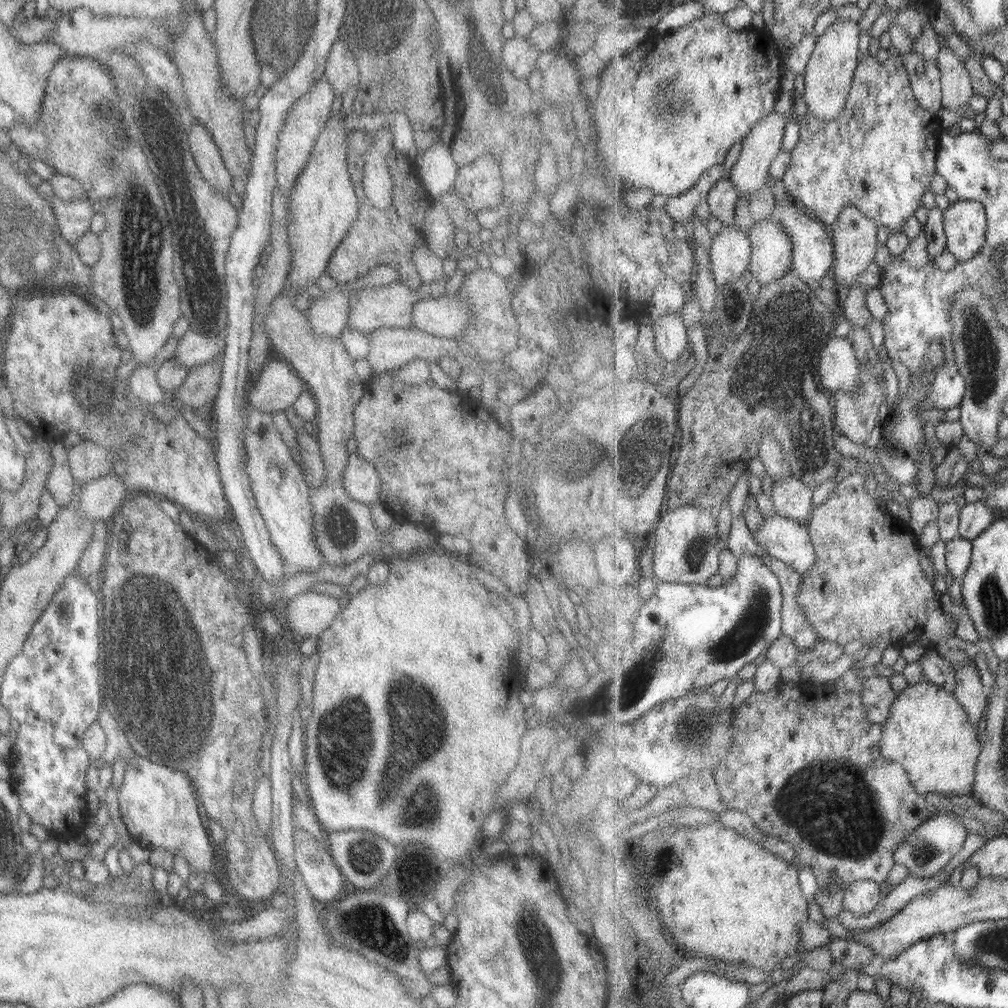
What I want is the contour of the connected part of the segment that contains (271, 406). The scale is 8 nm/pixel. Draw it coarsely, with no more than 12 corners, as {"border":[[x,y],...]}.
{"border":[[268,360],[245,404],[283,411],[305,384],[284,360]]}

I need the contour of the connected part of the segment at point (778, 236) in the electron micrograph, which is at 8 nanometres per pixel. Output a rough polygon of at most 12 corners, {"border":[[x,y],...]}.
{"border":[[779,216],[751,228],[750,272],[769,284],[792,269],[793,241]]}

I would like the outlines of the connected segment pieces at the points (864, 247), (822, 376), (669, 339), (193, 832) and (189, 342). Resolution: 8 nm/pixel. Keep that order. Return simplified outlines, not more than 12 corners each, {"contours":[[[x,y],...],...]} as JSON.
{"contours":[[[846,207],[831,225],[832,276],[855,280],[877,254],[876,220]],[[847,337],[829,339],[817,380],[830,393],[856,393],[861,363]],[[679,313],[654,325],[661,333],[660,355],[679,361],[689,352],[687,324]],[[132,756],[116,792],[141,848],[213,864],[189,778]],[[187,330],[172,358],[187,369],[223,350],[218,334]]]}

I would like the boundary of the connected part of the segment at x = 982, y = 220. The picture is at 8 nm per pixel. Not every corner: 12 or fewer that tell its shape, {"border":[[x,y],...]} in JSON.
{"border":[[976,201],[945,209],[948,251],[975,258],[988,239],[988,214]]}

